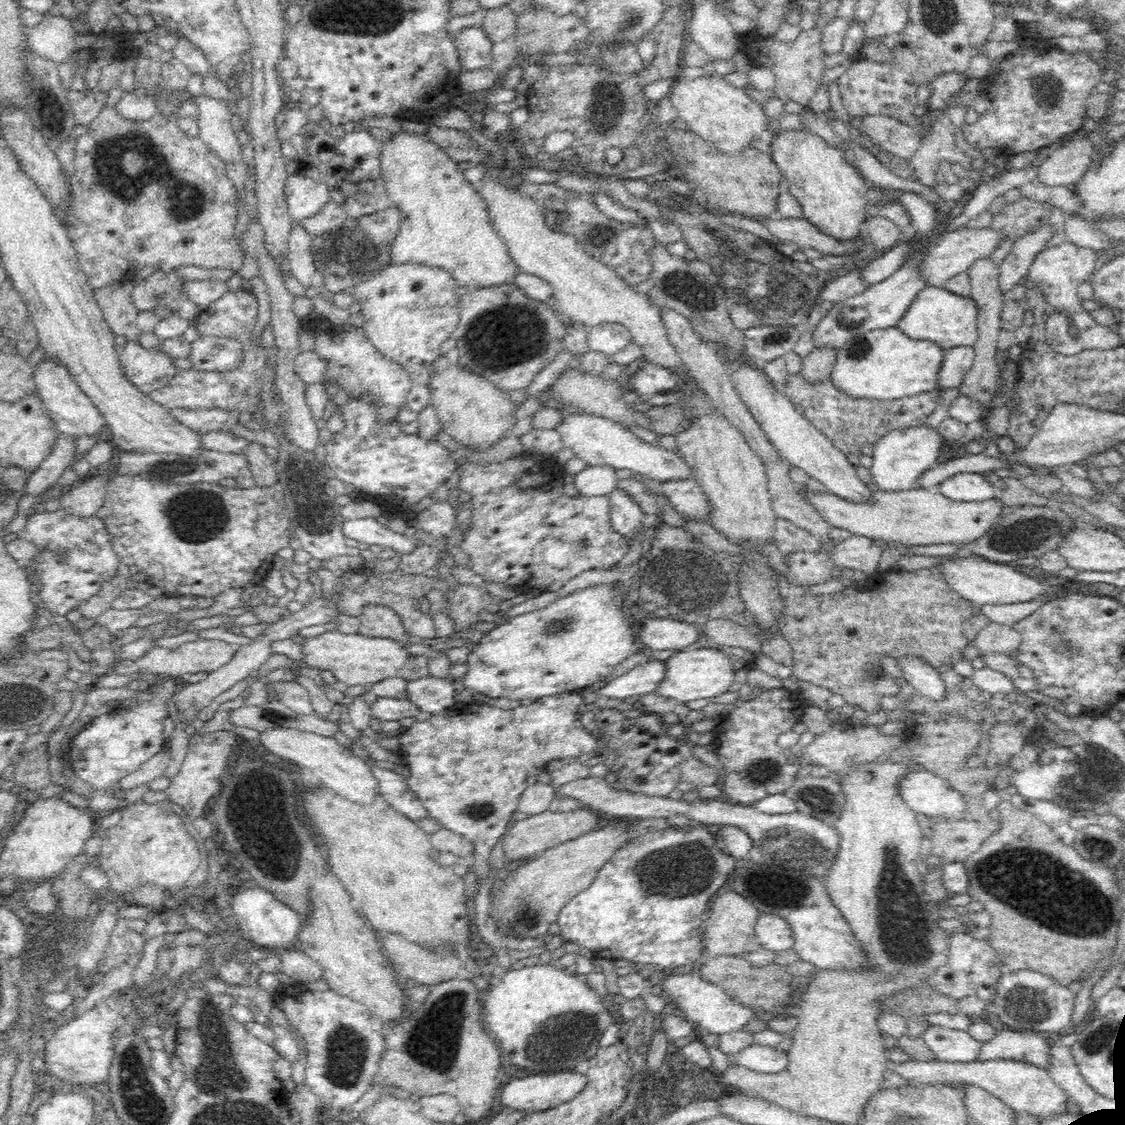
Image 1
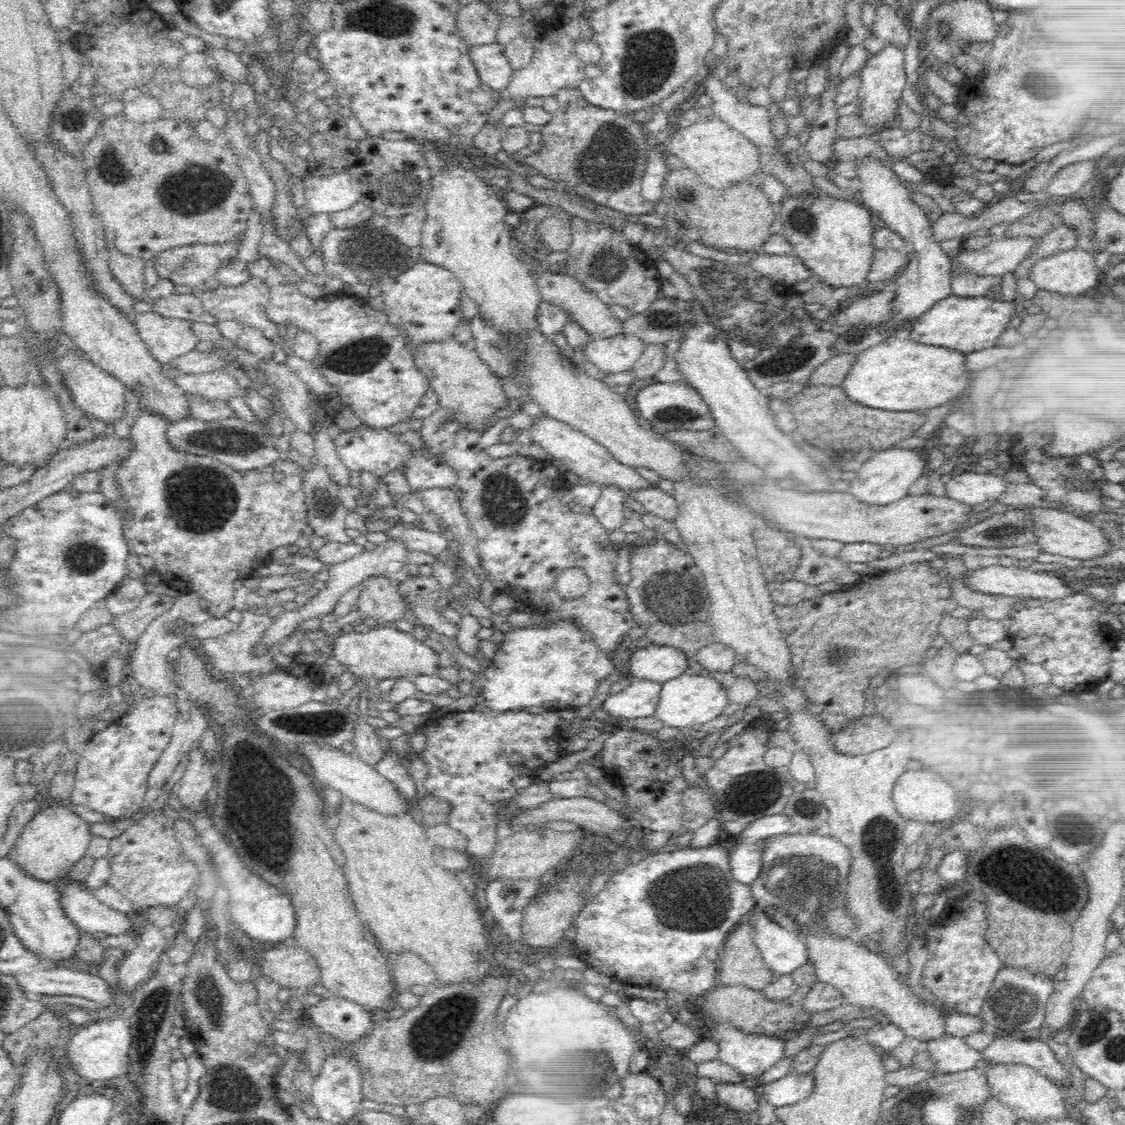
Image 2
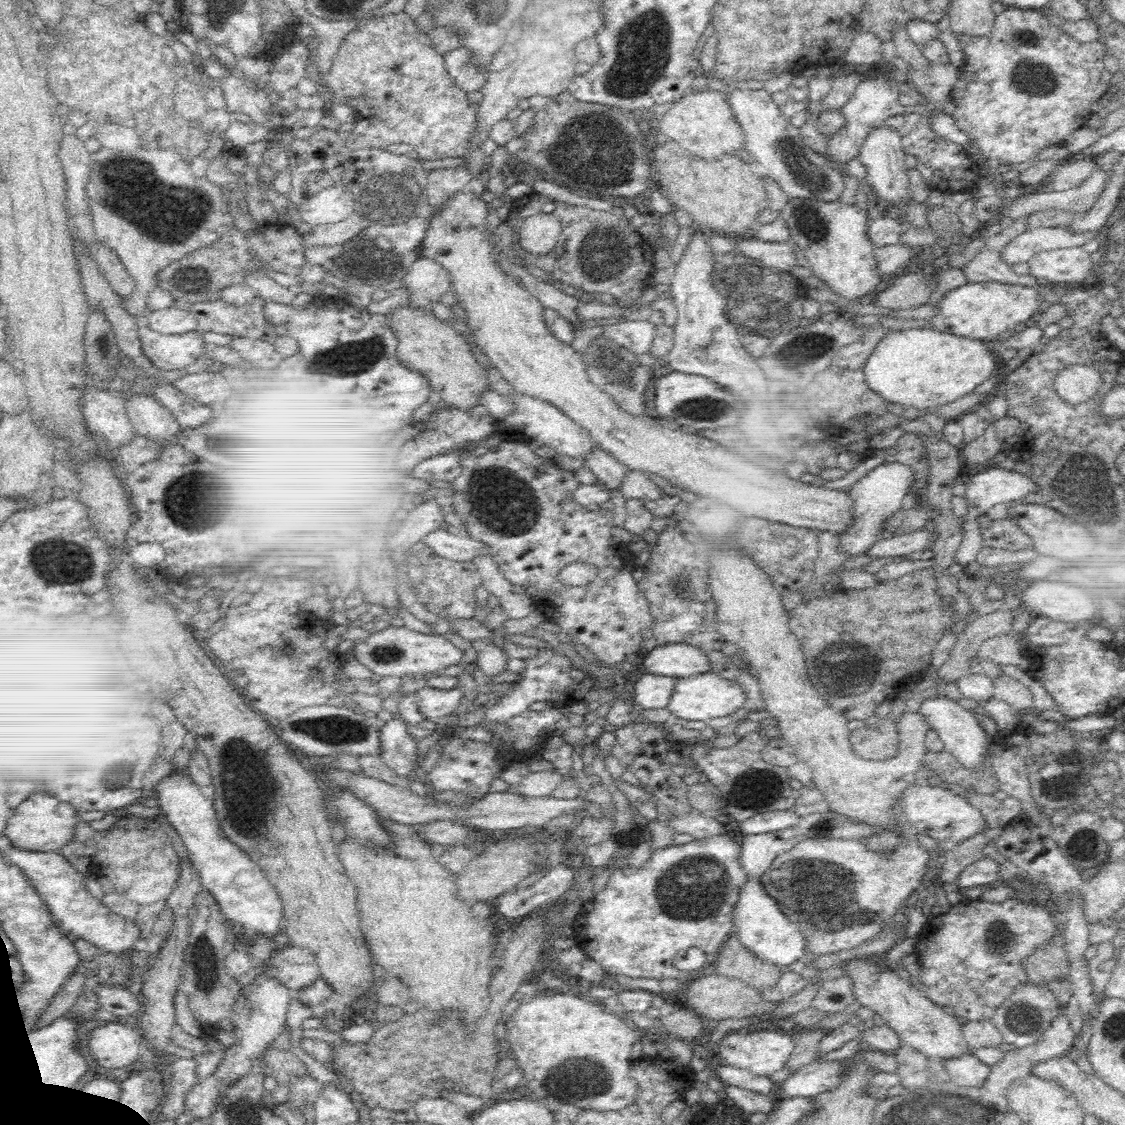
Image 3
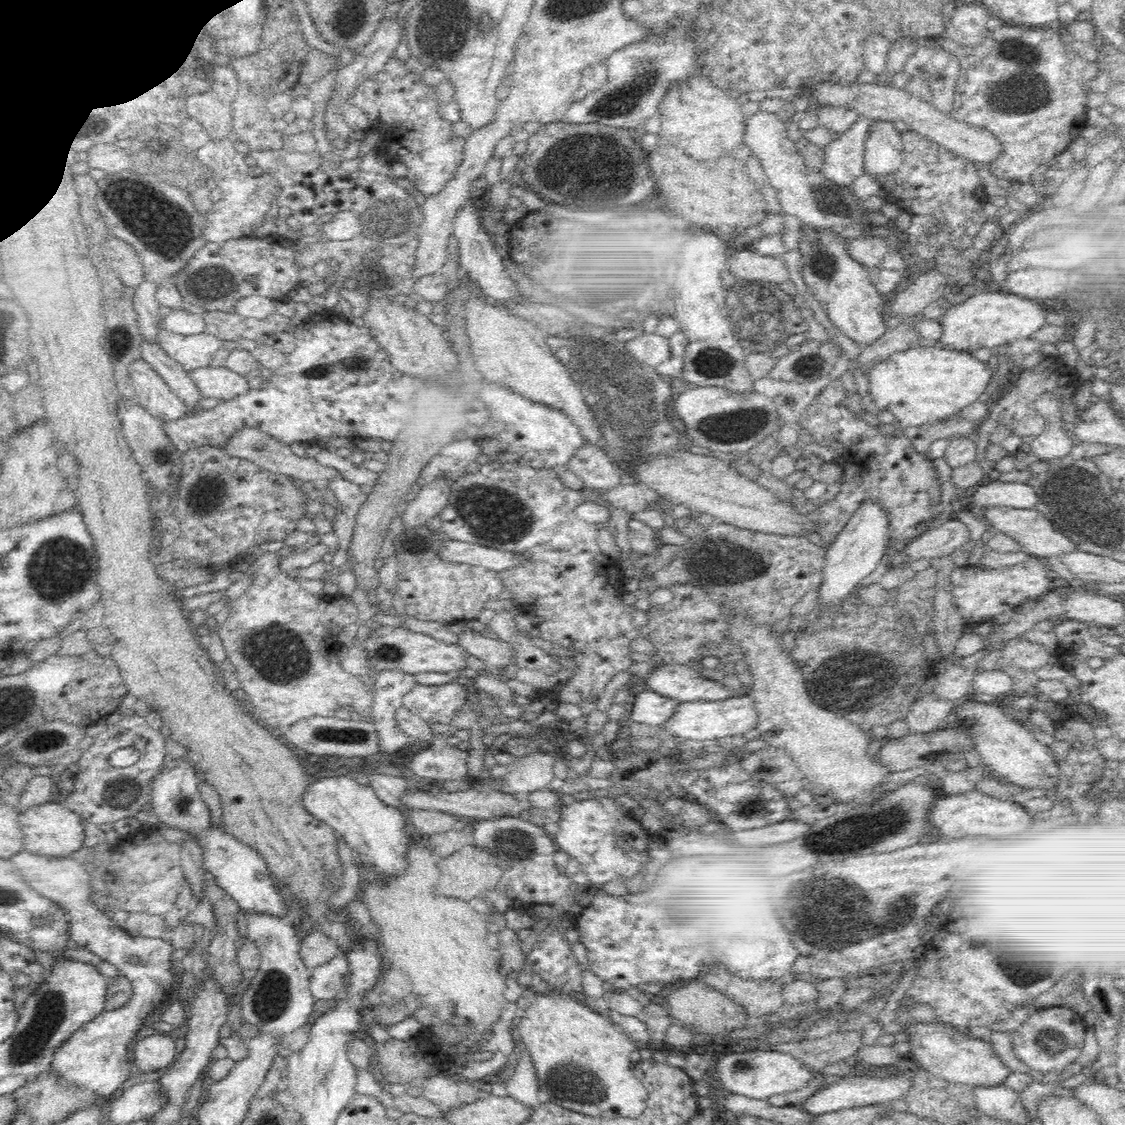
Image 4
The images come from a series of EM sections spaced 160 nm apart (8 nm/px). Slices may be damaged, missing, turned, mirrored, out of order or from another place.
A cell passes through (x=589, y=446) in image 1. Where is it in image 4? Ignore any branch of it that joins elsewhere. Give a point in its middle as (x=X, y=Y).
(x=521, y=431)

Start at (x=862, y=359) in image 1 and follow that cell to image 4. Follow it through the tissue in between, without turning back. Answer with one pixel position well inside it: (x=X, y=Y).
(x=925, y=385)

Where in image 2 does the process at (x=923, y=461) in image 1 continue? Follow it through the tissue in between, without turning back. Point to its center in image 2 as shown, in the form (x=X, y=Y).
(x=883, y=479)

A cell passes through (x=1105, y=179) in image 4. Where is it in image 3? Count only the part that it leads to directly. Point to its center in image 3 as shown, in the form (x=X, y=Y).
(x=1079, y=199)

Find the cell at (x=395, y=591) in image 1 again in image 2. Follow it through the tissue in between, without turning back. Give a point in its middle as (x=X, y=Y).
(x=424, y=593)

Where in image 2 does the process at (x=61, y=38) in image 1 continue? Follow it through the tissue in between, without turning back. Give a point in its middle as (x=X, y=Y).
(x=60, y=0)

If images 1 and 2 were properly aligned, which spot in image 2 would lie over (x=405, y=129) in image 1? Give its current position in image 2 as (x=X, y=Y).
(x=430, y=133)

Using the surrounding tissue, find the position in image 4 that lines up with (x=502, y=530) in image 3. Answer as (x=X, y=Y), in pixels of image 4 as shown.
(x=490, y=534)

